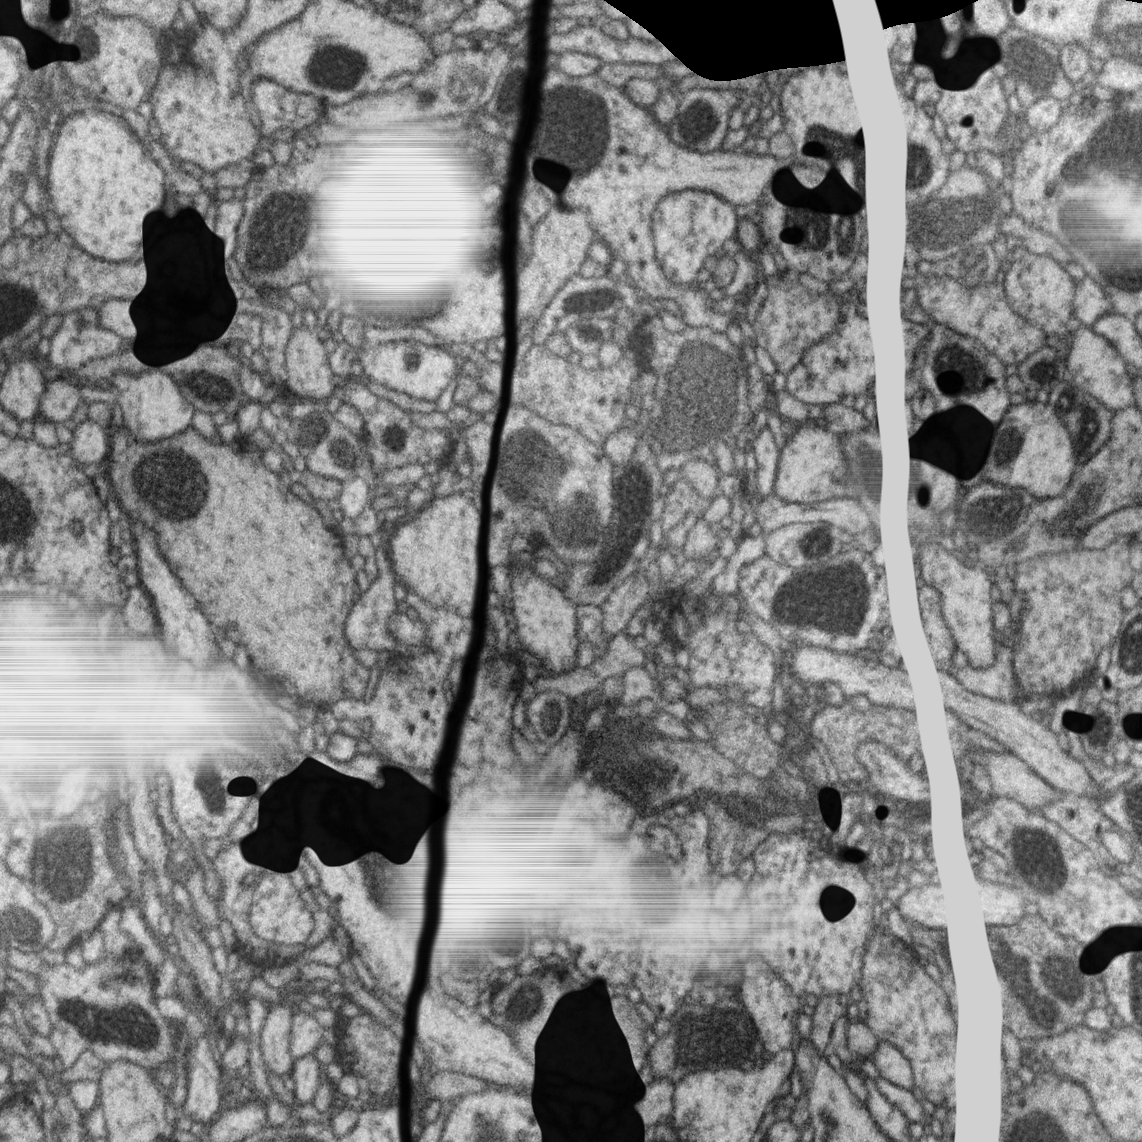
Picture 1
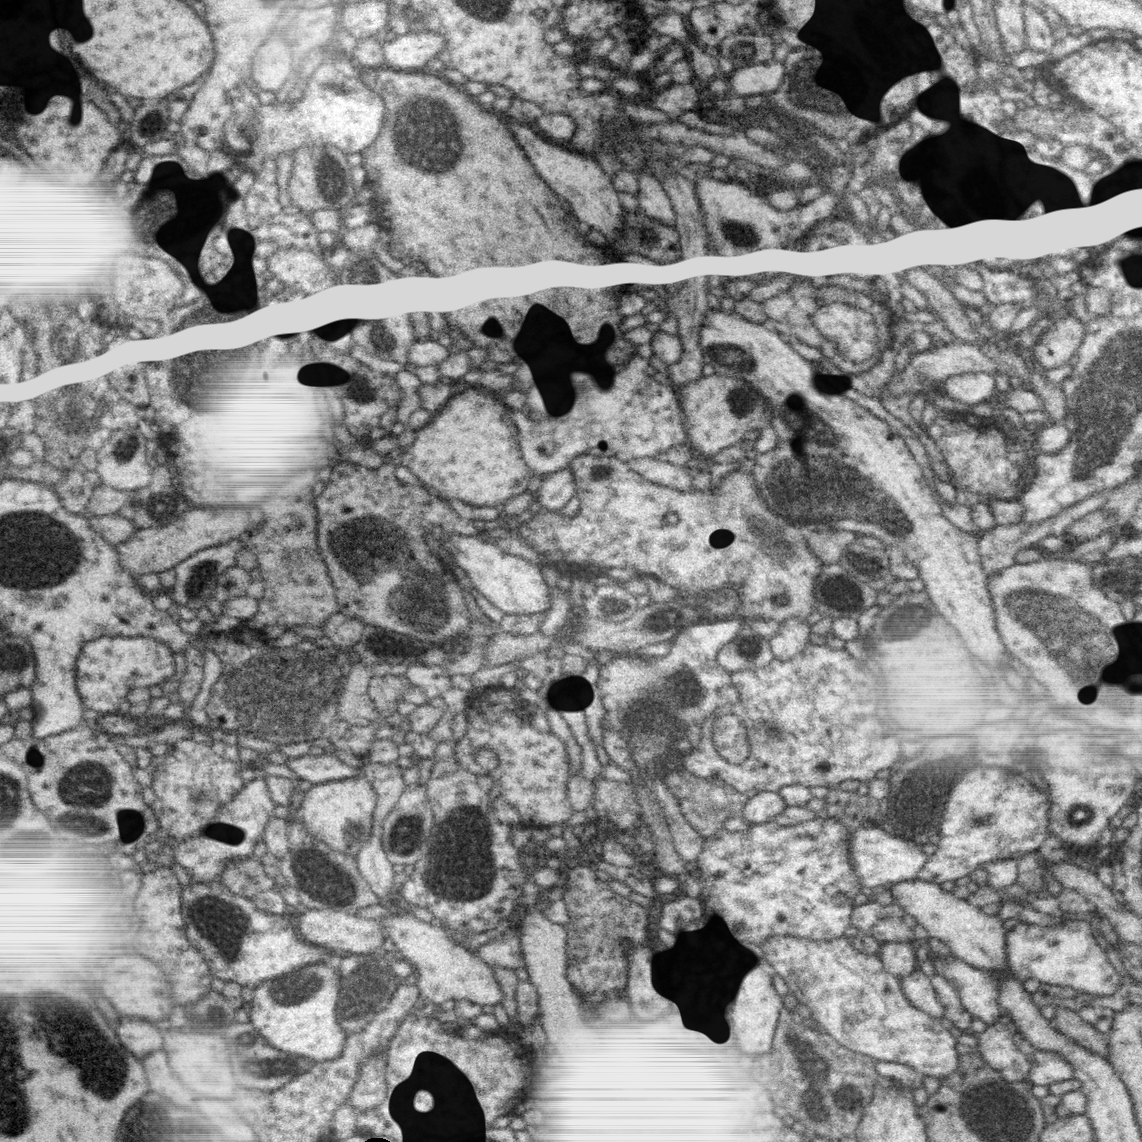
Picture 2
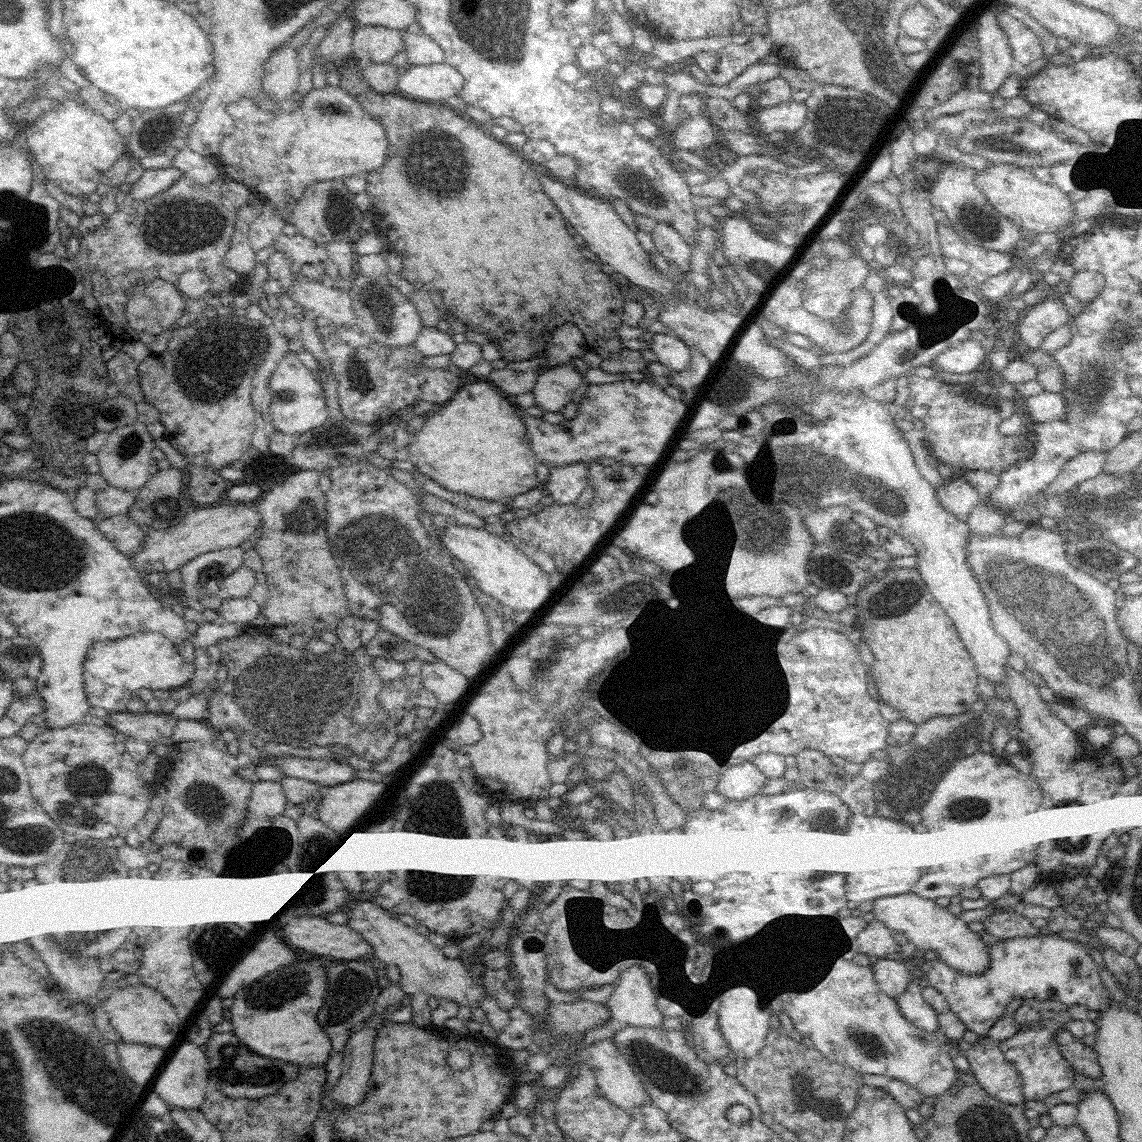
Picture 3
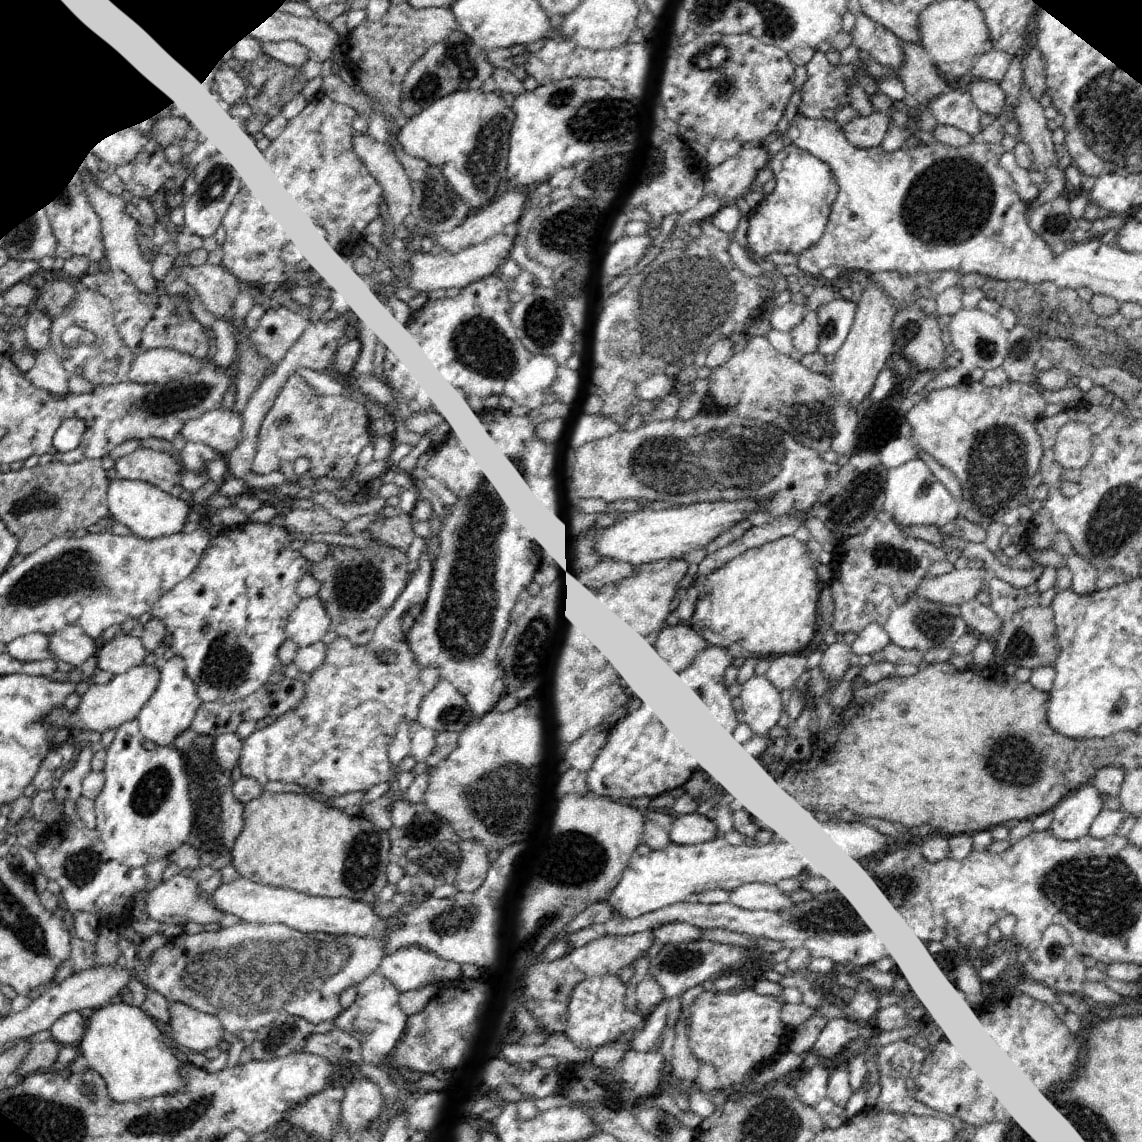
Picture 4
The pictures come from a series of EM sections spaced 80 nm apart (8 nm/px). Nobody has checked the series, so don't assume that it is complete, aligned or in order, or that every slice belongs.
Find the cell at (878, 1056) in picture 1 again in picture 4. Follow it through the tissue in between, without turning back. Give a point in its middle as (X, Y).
(33, 647)

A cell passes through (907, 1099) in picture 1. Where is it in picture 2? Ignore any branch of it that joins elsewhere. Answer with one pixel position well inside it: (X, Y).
(952, 1009)

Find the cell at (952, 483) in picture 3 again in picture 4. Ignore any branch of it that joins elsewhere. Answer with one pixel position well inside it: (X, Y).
(412, 967)

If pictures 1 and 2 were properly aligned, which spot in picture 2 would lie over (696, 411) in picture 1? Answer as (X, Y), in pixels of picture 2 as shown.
(292, 696)

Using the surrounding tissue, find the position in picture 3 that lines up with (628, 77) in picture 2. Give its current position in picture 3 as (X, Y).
(639, 119)

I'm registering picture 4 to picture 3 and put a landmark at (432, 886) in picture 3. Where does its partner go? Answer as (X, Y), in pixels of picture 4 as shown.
(470, 328)

